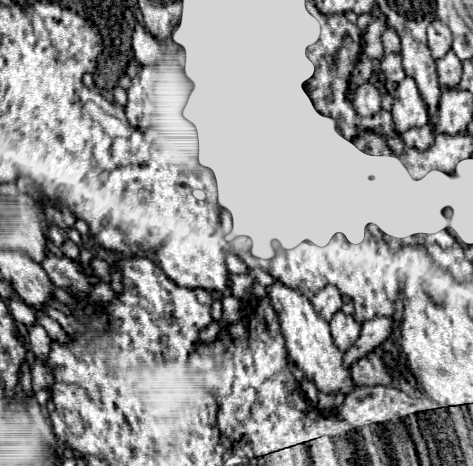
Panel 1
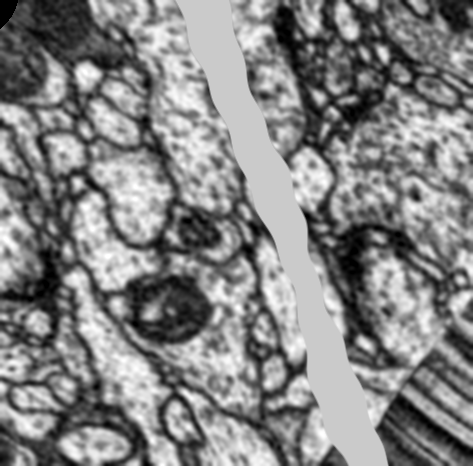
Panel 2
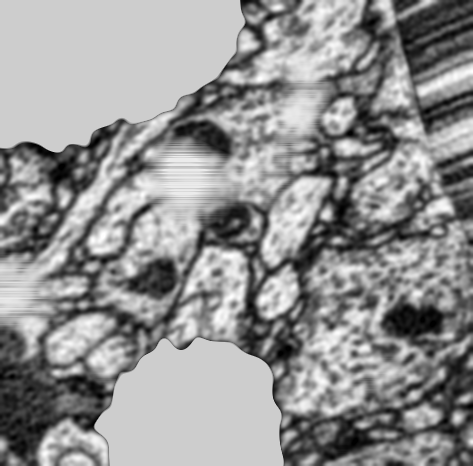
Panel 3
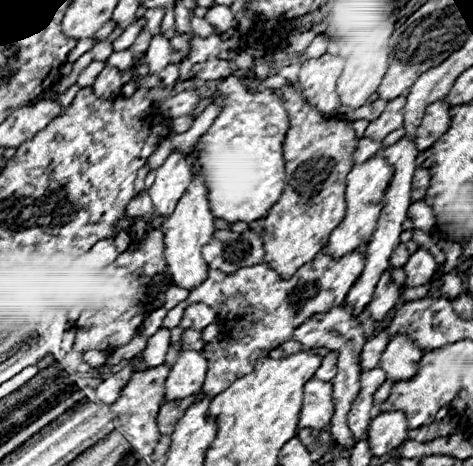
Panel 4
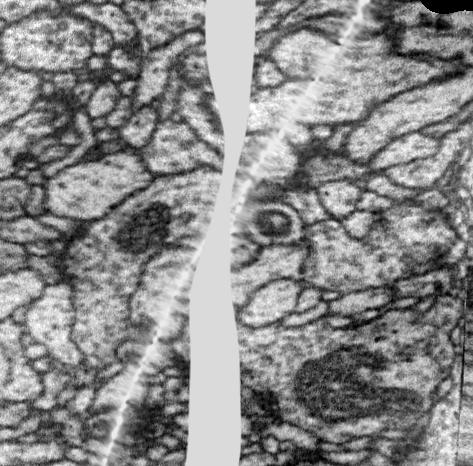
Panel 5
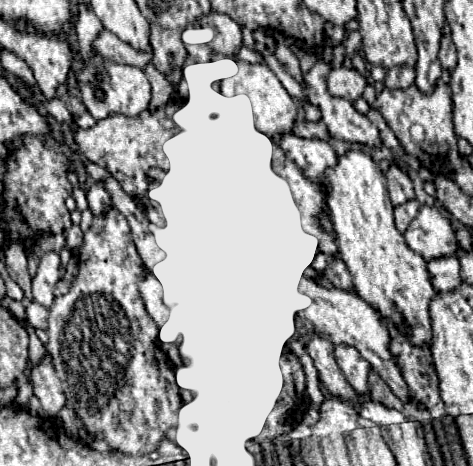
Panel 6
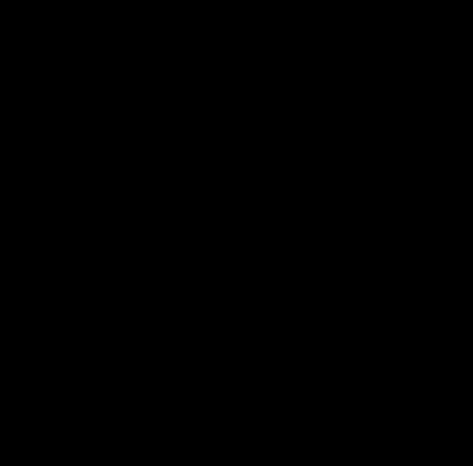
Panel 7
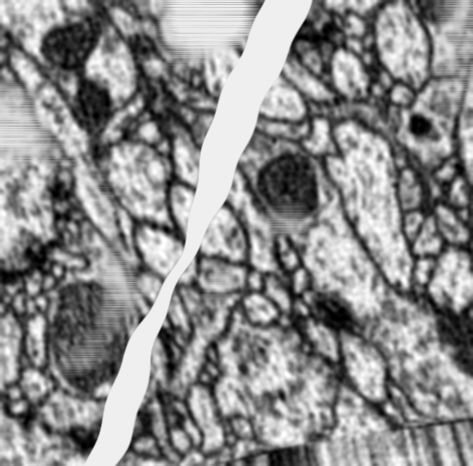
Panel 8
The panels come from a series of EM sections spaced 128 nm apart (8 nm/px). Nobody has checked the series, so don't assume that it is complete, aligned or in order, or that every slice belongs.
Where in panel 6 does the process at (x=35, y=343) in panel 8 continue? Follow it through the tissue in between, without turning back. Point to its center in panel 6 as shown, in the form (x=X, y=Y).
(x=48, y=388)

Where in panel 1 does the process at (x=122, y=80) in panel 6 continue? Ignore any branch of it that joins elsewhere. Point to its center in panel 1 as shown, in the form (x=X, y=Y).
(x=141, y=109)

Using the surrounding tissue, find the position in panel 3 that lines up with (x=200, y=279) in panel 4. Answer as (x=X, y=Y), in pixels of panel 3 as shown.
(x=285, y=201)

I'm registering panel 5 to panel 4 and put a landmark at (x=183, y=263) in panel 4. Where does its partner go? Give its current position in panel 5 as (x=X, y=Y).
(x=317, y=238)

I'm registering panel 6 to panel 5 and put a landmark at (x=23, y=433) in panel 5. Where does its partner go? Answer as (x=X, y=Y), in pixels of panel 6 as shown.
(x=4, y=82)

